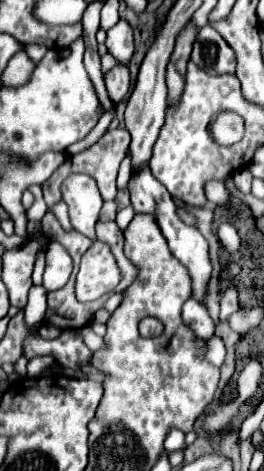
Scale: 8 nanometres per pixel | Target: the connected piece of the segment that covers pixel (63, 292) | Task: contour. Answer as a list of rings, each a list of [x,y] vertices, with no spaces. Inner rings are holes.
[[[72,274],[70,282],[64,288],[48,292],[48,310],[44,314],[42,324],[50,324],[50,326],[56,326],[60,330],[68,330],[68,328],[78,330],[86,322],[90,322],[94,318],[94,314],[108,300],[108,296],[102,296],[100,300],[82,304],[82,302],[76,300],[74,284],[76,284],[76,278]]]

